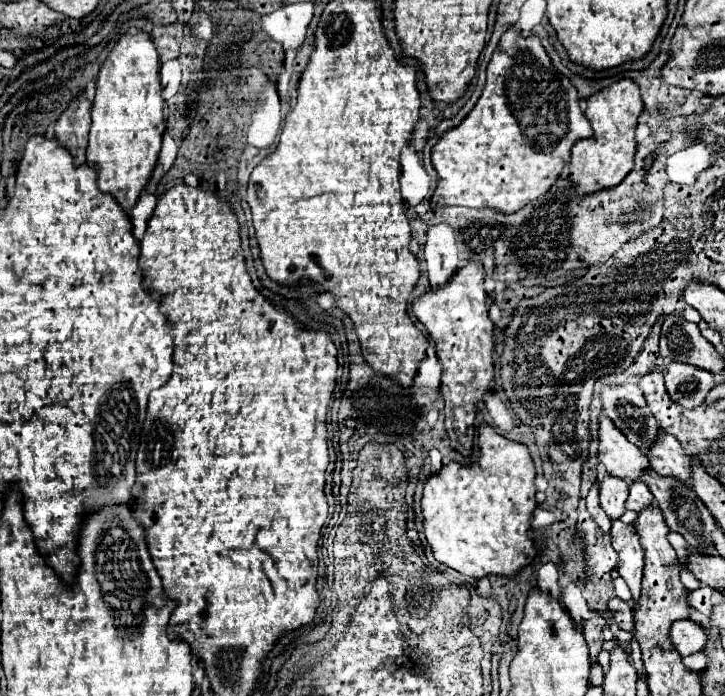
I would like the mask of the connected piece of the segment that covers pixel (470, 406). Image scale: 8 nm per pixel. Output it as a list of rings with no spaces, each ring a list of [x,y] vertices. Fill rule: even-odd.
[[[470,261],[450,279],[448,285],[420,297],[412,311],[434,339],[436,353],[442,363],[440,393],[446,403],[444,411],[450,445],[460,455],[470,457],[474,447],[474,419],[478,403],[484,401],[486,393],[494,391],[494,323],[488,317],[482,265],[478,261]]]

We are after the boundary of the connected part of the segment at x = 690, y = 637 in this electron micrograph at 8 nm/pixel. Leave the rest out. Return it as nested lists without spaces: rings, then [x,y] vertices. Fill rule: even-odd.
[[[682,619],[682,621],[674,621],[672,629],[670,629],[670,637],[674,643],[674,649],[682,655],[688,657],[696,651],[702,651],[708,643],[708,635],[706,631],[690,619]]]

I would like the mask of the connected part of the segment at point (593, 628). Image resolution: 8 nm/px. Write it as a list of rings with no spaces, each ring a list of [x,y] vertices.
[[[594,613],[592,619],[588,619],[584,623],[584,639],[588,643],[588,649],[590,649],[590,661],[592,663],[598,663],[598,655],[602,651],[602,643],[604,643],[604,637],[602,637],[602,629],[606,627],[606,621]]]

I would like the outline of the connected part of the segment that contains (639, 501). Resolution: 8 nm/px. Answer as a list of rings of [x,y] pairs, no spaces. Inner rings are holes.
[[[634,481],[630,487],[630,497],[628,497],[628,509],[640,513],[642,509],[648,509],[654,505],[654,497],[648,491],[648,487],[642,481]]]

